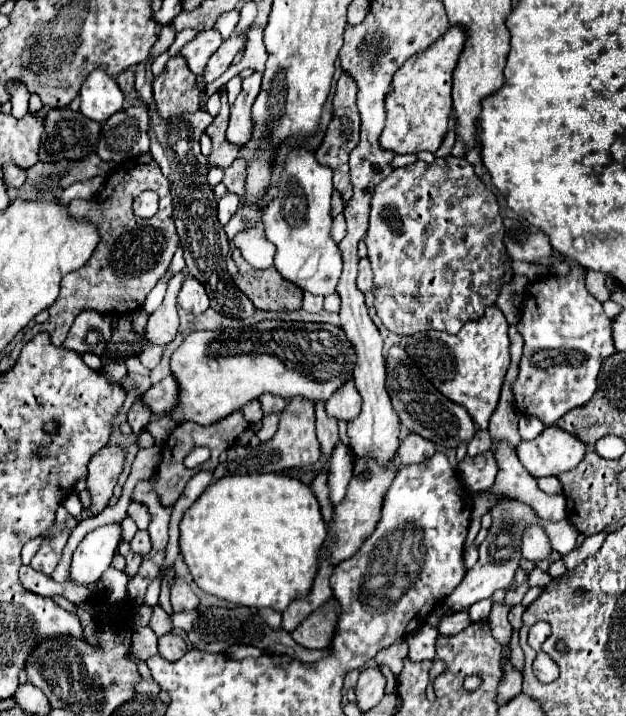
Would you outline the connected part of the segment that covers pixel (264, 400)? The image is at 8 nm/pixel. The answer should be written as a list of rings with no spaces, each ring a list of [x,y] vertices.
[[[261,395],[259,403],[261,403],[261,409],[263,409],[263,415],[279,415],[283,411],[283,407],[287,405],[285,399],[273,397],[273,395]]]

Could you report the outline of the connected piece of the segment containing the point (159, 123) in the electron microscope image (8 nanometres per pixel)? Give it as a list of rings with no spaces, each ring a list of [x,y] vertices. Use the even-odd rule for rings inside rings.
[[[171,23],[163,25],[149,59],[145,63],[139,63],[137,71],[135,71],[135,89],[139,93],[139,99],[149,105],[149,113],[151,113],[151,127],[149,127],[151,155],[161,165],[163,175],[171,183],[173,219],[175,219],[177,233],[181,237],[181,245],[185,249],[185,263],[187,263],[189,275],[197,277],[199,283],[207,289],[207,295],[211,299],[211,309],[215,309],[227,317],[233,317],[233,319],[247,319],[255,313],[255,307],[249,301],[249,297],[233,283],[231,275],[227,273],[225,261],[229,255],[229,239],[217,219],[217,199],[215,199],[213,187],[207,181],[209,165],[207,165],[207,157],[201,153],[201,147],[199,147],[199,139],[201,139],[205,127],[213,121],[213,115],[207,111],[197,111],[197,113],[181,115],[181,119],[175,117],[175,119],[163,121],[155,113],[155,103],[153,103],[153,95],[151,95],[151,81],[153,81],[151,63],[157,55],[161,55],[169,49],[173,39],[175,39],[173,25]]]

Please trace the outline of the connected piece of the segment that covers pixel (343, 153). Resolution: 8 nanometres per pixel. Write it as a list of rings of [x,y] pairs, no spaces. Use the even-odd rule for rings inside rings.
[[[343,73],[337,81],[337,89],[335,89],[335,97],[333,97],[333,119],[329,123],[327,135],[323,139],[323,145],[317,149],[315,159],[321,165],[331,167],[333,171],[333,185],[337,191],[341,191],[343,199],[349,201],[351,199],[351,179],[349,179],[349,151],[357,145],[359,139],[359,129],[361,129],[361,119],[357,115],[357,81],[349,75]]]

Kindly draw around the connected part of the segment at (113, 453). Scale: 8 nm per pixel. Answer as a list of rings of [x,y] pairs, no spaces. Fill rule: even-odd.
[[[105,445],[97,455],[93,455],[89,463],[89,475],[87,475],[87,489],[91,493],[93,505],[91,511],[97,515],[101,513],[109,499],[113,497],[113,487],[117,485],[117,479],[125,465],[125,449],[119,445]]]

